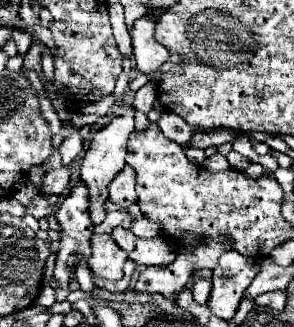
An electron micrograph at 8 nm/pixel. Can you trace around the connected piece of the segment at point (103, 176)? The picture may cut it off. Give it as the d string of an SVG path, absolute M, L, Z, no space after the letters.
M130 109L126 115L114 119L108 127L100 129L100 131L94 135L94 139L92 139L92 143L90 143L90 147L88 147L86 155L84 155L84 159L82 159L80 177L82 177L82 181L84 181L84 185L88 187L88 193L90 193L88 213L90 213L90 217L92 217L92 219L90 219L92 225L98 225L98 223L104 221L104 217L106 217L106 207L104 207L104 203L108 201L108 185L110 185L110 181L122 171L122 167L126 165L126 163L124 163L124 157L126 157L128 137L130 137L130 133L134 131L134 113L136 113L136 111Z

